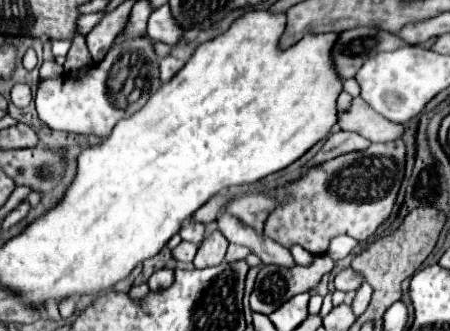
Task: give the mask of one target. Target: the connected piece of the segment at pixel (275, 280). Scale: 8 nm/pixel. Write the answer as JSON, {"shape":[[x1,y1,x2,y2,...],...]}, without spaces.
{"shape":[[313,255,313,263,307,267,303,267,303,265,293,265,293,267,263,265,257,275,255,289,251,293,251,309,257,313,263,313,263,315,269,315,275,309,279,309,279,305,289,301,291,297,313,291,319,285,319,281,323,279,323,275,331,273,331,269,333,269,333,259,329,255]]}

